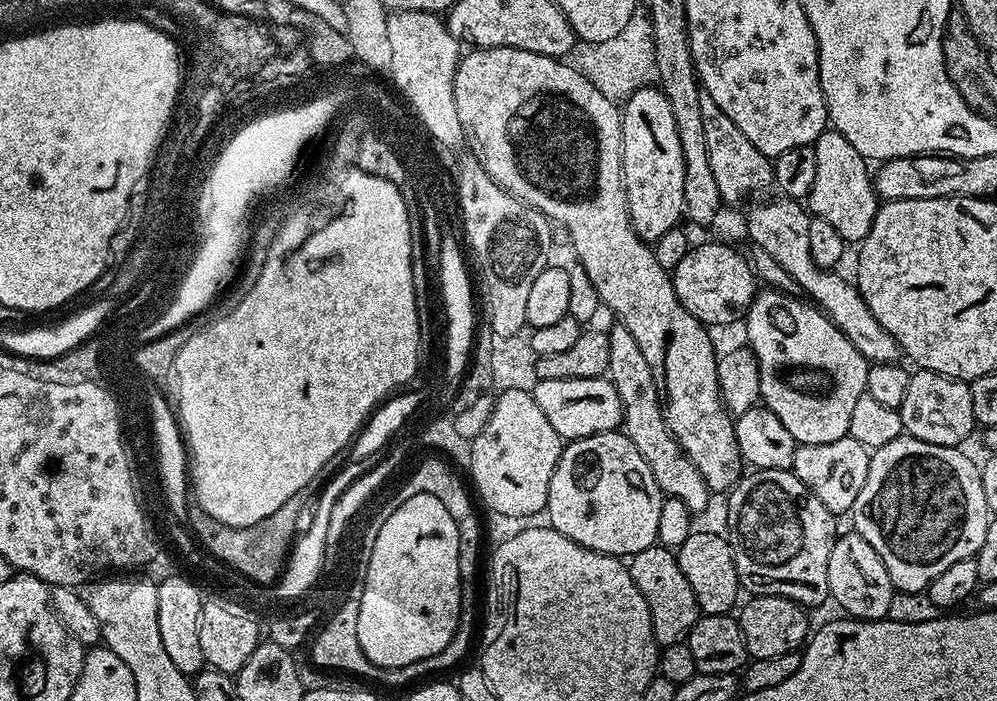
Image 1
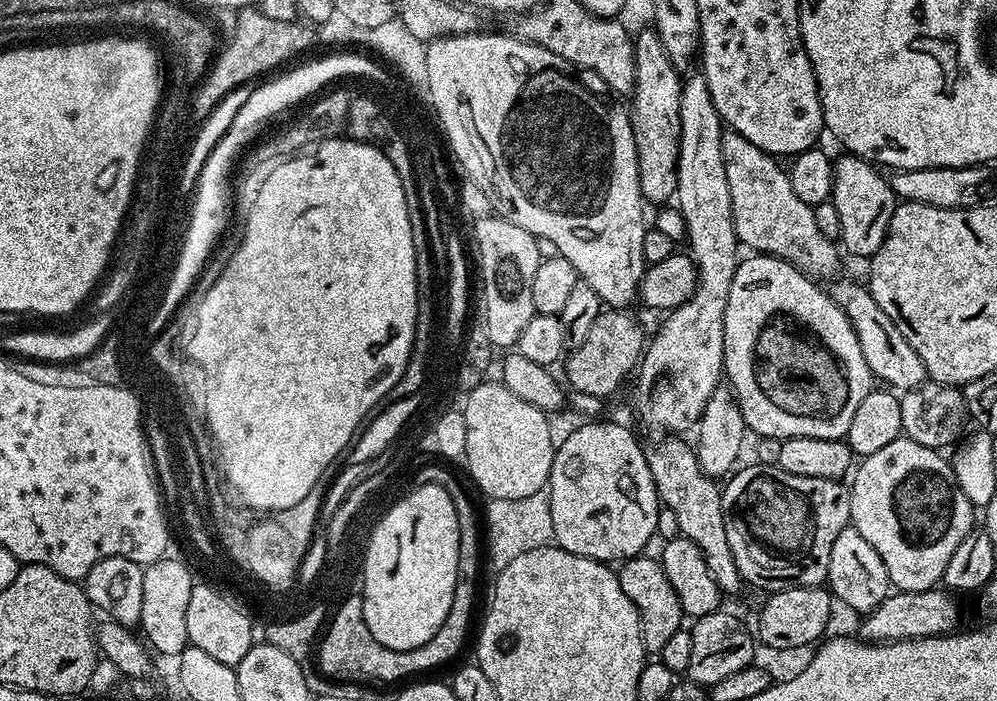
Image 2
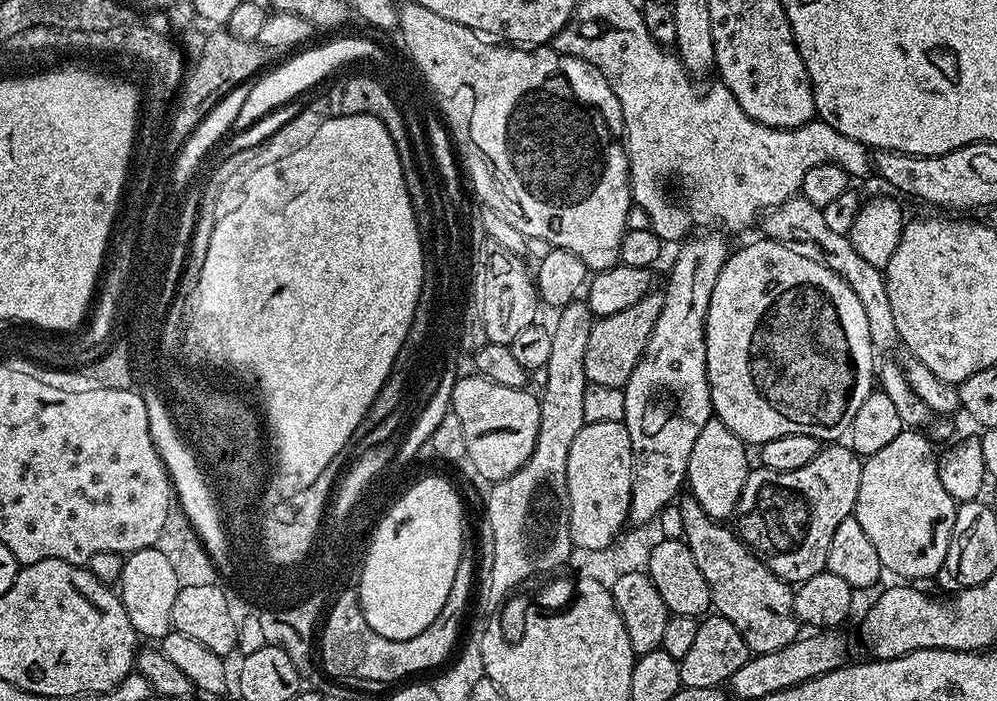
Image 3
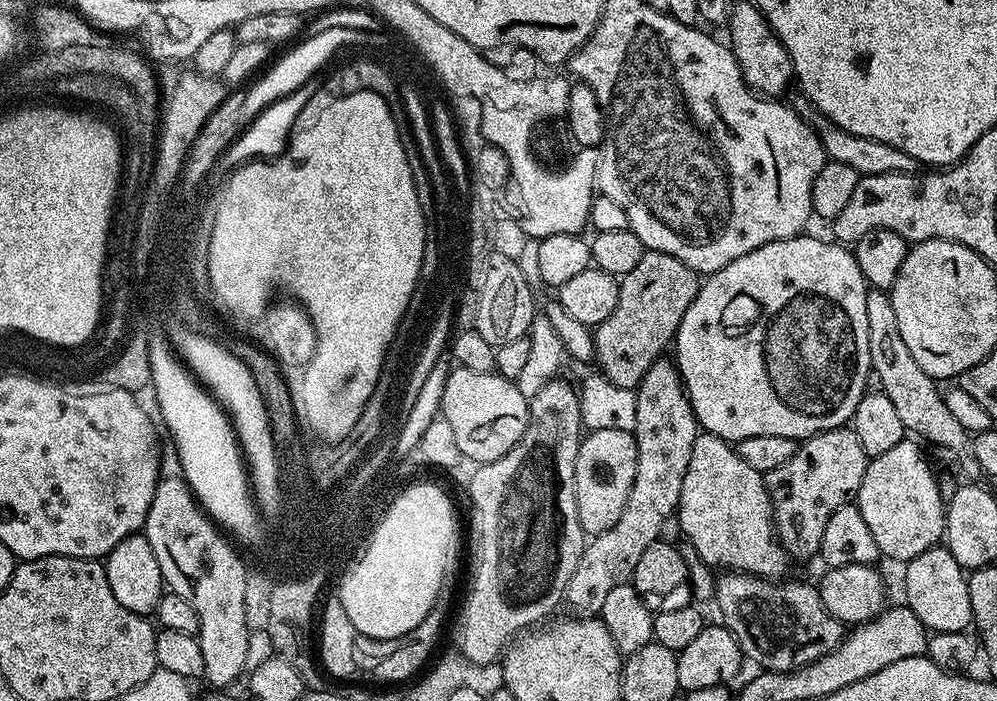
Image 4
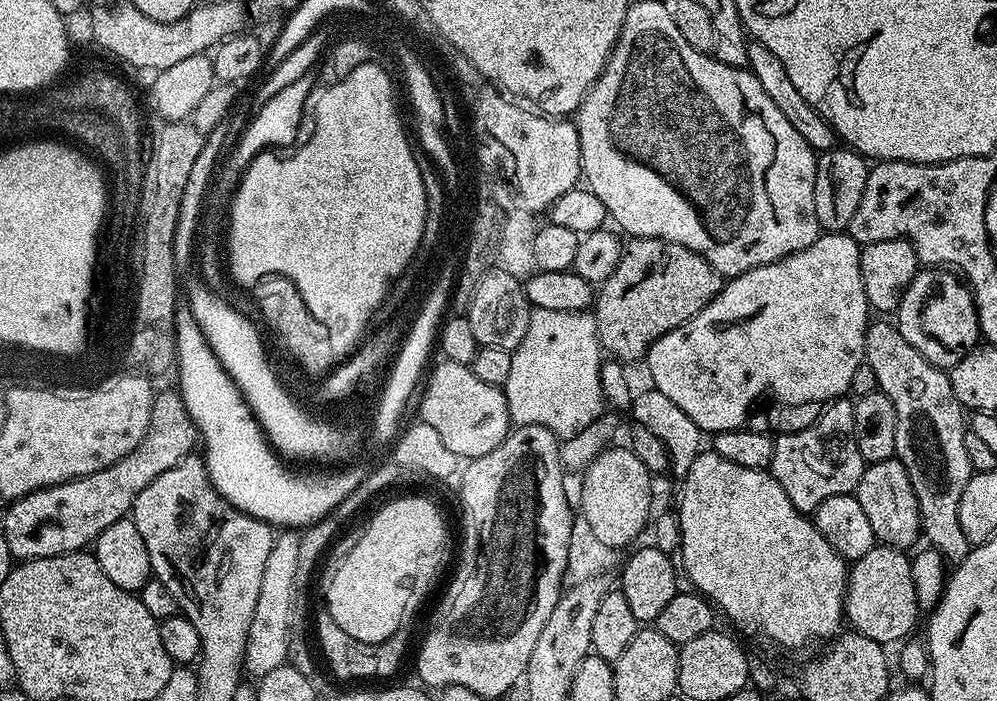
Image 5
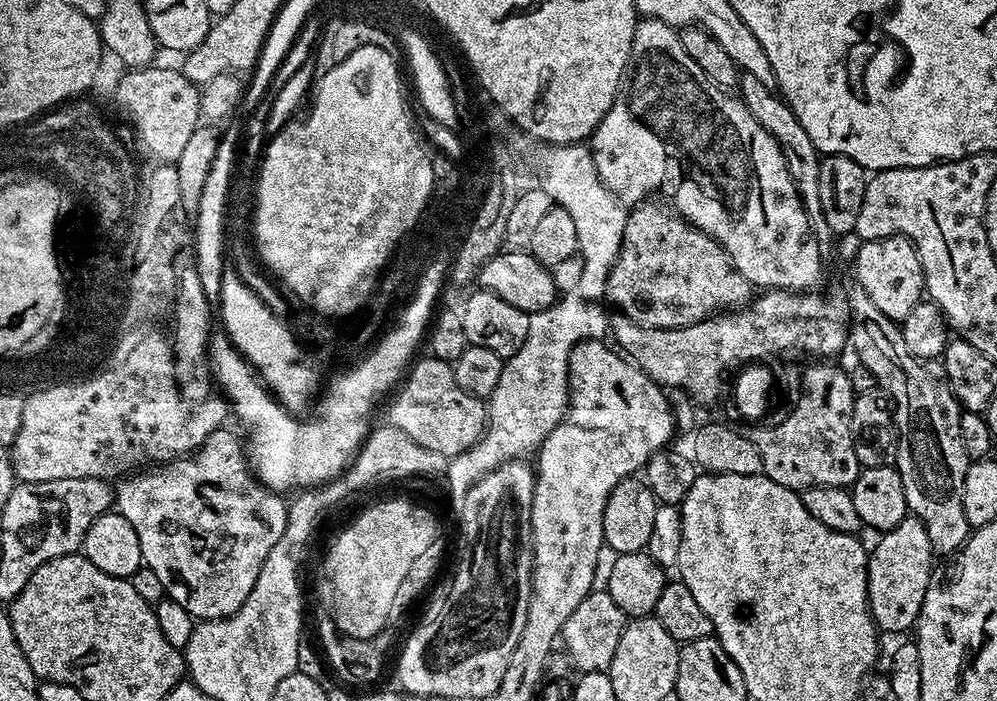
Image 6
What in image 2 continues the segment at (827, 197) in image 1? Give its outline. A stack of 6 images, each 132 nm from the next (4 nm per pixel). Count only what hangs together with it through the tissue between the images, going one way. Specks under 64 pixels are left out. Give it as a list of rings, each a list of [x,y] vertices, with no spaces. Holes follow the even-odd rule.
[[[851,154],[837,155],[832,169],[834,186],[830,202],[834,210],[838,210],[839,243],[847,255],[849,252],[852,256],[871,258],[890,230],[890,220],[898,203],[894,190],[888,185],[888,176],[877,165]]]

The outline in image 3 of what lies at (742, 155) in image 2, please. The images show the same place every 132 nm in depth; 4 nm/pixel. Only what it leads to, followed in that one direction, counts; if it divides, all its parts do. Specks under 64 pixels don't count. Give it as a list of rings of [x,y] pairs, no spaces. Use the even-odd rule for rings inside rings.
[[[797,194],[791,200],[782,202],[771,209],[763,217],[763,235],[769,240],[776,240],[779,244],[795,246],[804,256],[811,256],[819,260],[830,270],[837,272],[842,279],[858,294],[858,302],[862,302],[862,310],[866,310],[866,318],[870,322],[870,338],[873,349],[888,352],[892,347],[897,347],[900,335],[894,326],[894,310],[890,310],[890,294],[886,294],[886,282],[881,269],[870,266],[858,250],[849,242],[847,236],[837,234],[830,230],[824,217],[824,209],[806,202],[803,196]]]

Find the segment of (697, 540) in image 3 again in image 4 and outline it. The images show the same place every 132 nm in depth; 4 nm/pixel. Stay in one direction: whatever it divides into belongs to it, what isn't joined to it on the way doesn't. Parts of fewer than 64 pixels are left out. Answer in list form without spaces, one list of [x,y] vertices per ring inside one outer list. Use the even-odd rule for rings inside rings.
[[[731,570],[725,571],[723,574],[717,576],[720,576],[716,580],[716,604],[720,607],[721,616],[719,619],[722,621],[723,627],[729,628],[729,630],[732,631],[734,638],[740,643],[740,651],[744,653],[745,657],[747,657],[749,661],[753,660],[754,663],[760,664],[756,666],[759,666],[761,669],[770,672],[789,672],[795,668],[806,666],[810,662],[814,662],[818,658],[830,654],[839,646],[841,640],[843,640],[846,635],[845,625],[841,624],[839,620],[835,620],[826,610],[826,606],[822,606],[819,587],[812,585],[811,588],[808,584],[799,584],[796,580],[788,580],[789,578],[784,578],[777,582],[772,578],[752,576],[749,572],[733,572]]]

